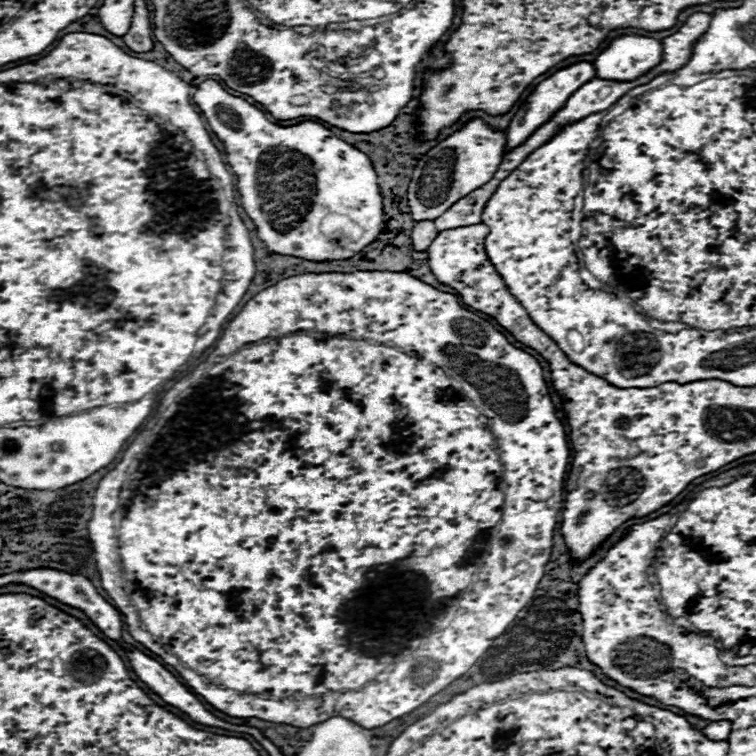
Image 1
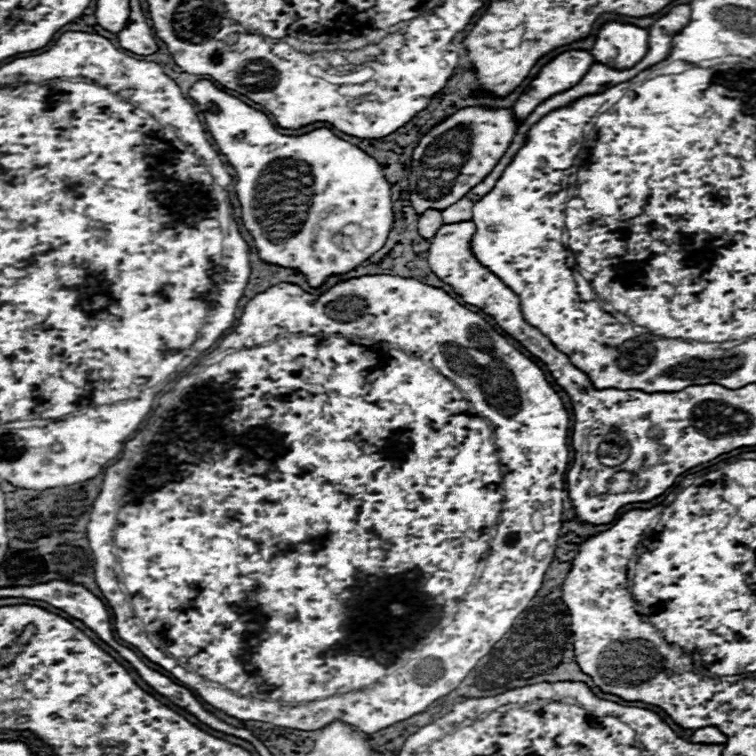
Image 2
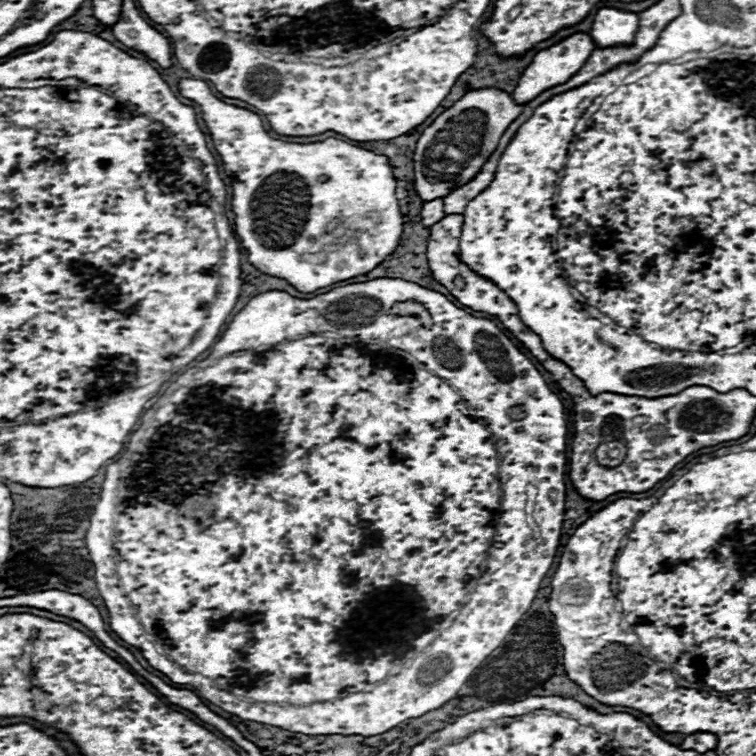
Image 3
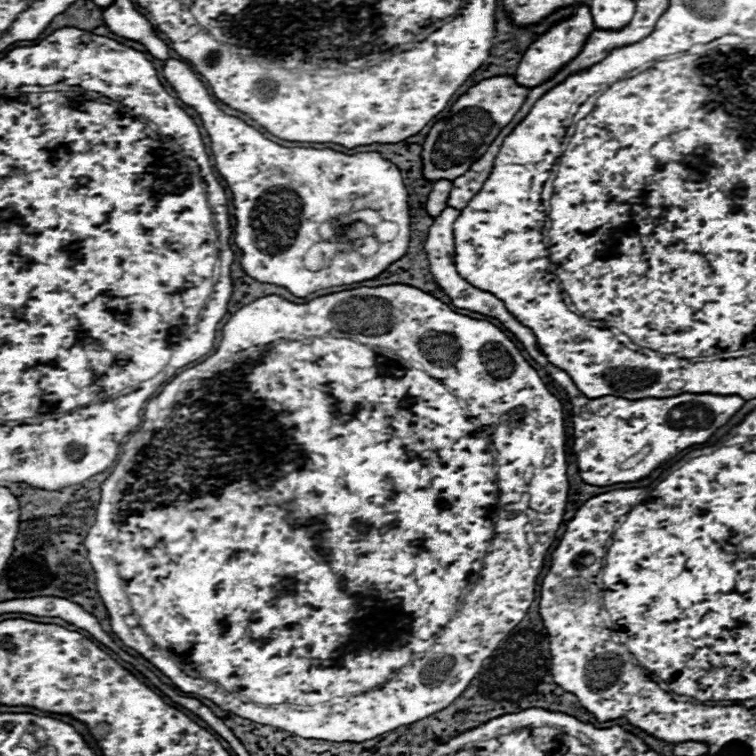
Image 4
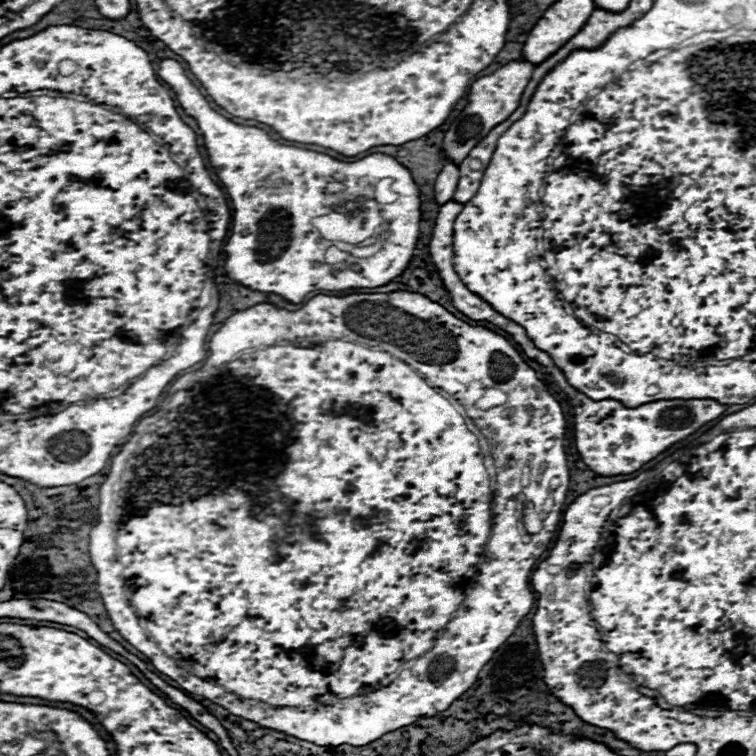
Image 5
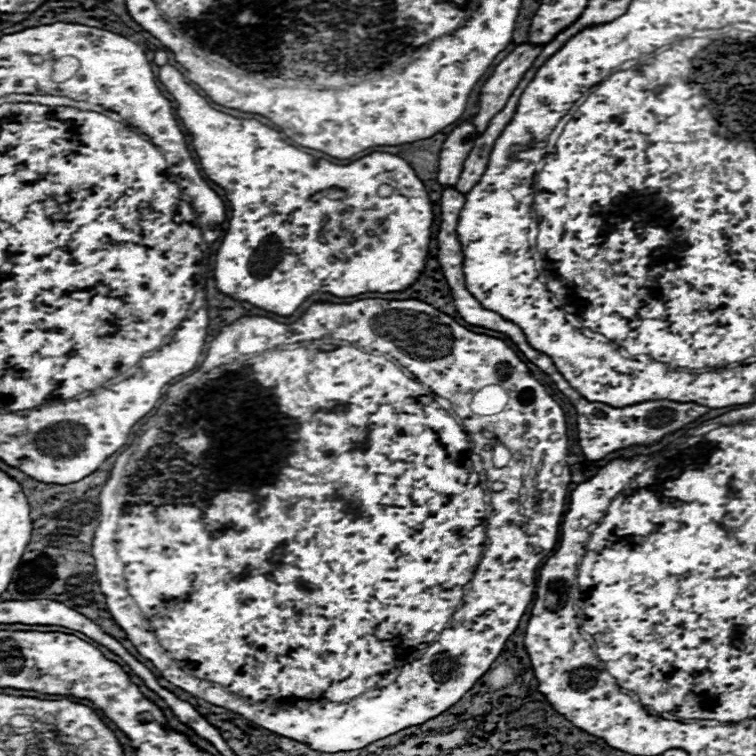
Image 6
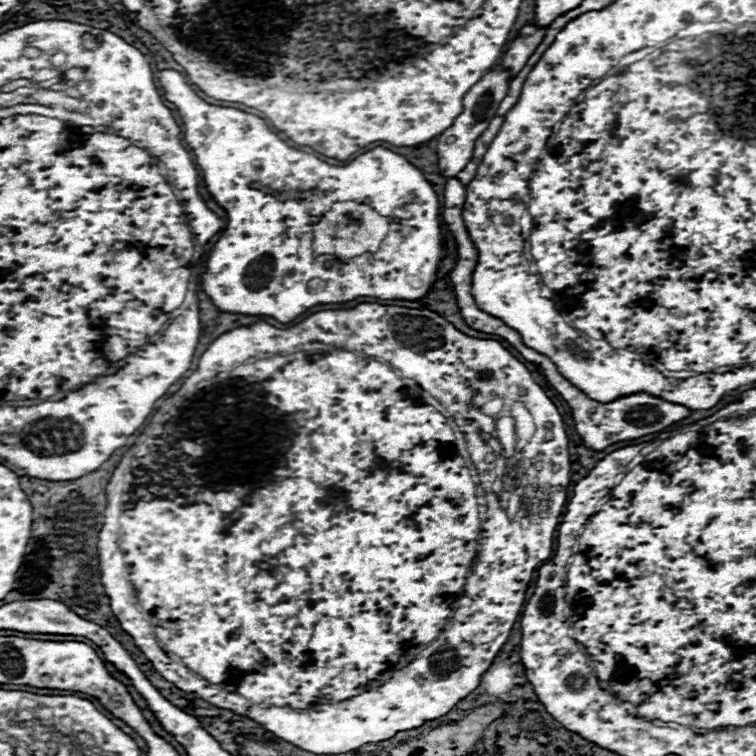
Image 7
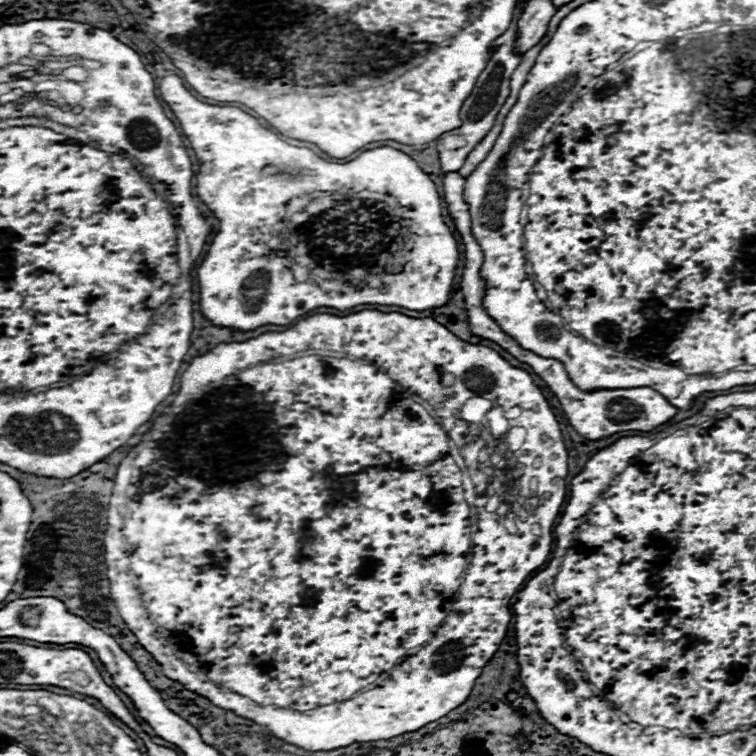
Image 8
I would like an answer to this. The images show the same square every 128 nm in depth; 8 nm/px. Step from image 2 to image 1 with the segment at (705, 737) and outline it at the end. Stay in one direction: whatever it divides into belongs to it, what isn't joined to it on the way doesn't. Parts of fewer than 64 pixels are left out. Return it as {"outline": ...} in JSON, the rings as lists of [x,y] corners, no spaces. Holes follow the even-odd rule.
{"outline":[[[728,720],[710,722],[702,732],[704,732],[704,736],[708,736],[710,740],[728,740],[728,734],[730,734],[730,722],[728,722]]]}

